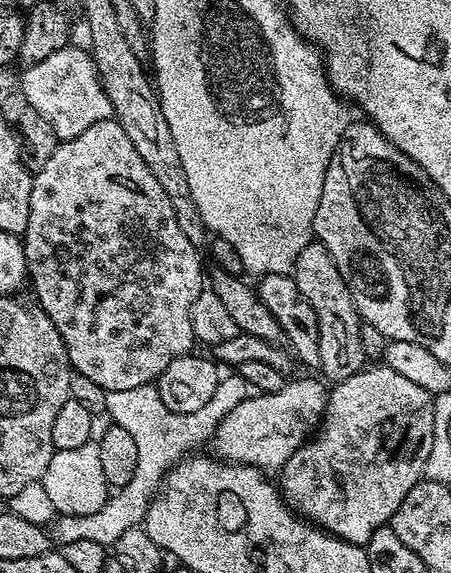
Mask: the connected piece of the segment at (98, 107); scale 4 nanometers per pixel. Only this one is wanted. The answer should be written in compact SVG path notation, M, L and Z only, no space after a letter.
M68 45L57 49L57 53L50 54L40 63L30 64L21 78L29 105L53 125L53 133L57 133L61 141L75 139L85 133L89 125L112 118L110 99L102 87L94 60L84 48Z

